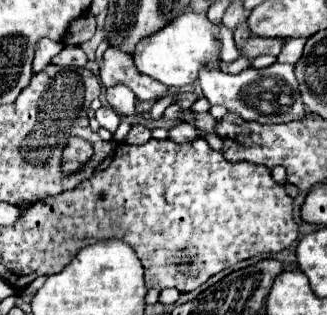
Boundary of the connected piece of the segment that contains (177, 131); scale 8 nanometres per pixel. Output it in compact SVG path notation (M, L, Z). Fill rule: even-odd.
M180 122L170 130L168 138L174 142L194 142L194 140L198 140L198 128L194 124Z

